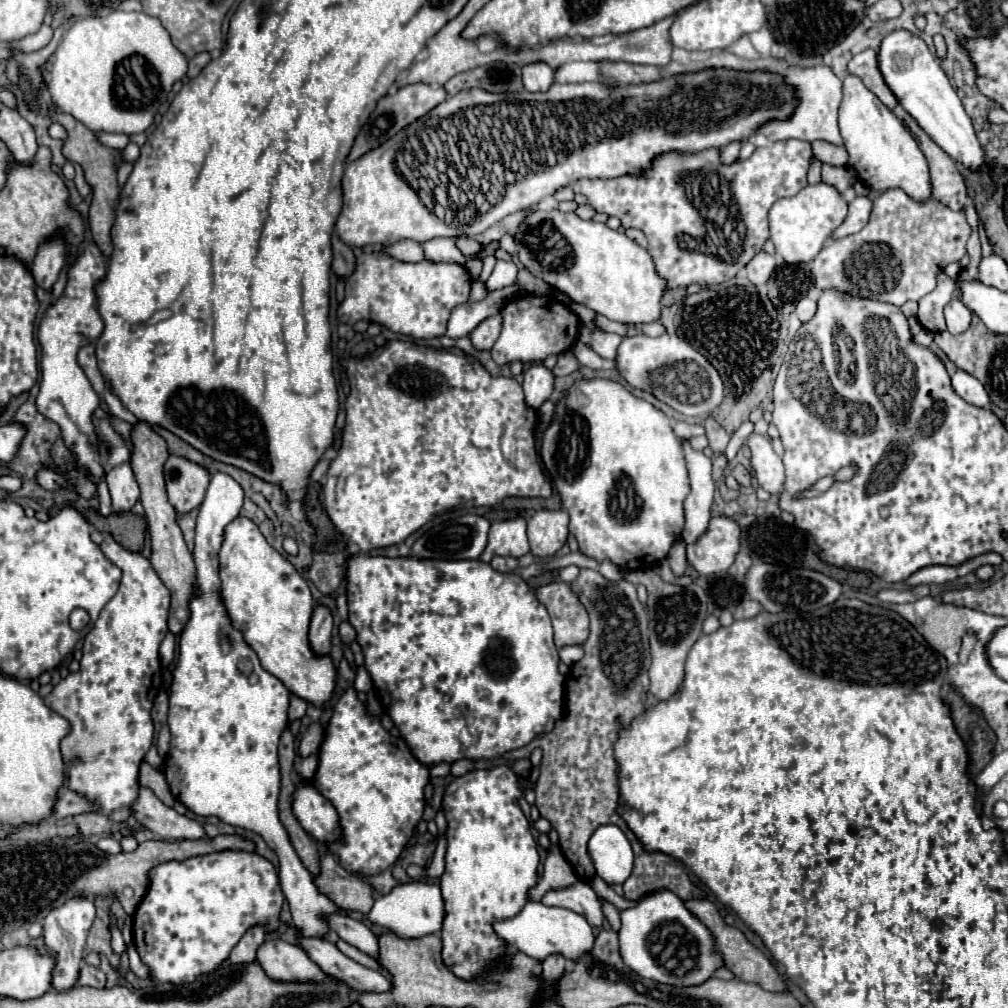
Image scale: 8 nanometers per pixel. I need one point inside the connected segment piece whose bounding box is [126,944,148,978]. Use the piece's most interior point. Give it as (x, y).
(136, 966)

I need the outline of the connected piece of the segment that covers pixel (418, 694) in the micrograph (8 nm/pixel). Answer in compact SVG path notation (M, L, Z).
M352 554L344 562L346 576L346 596L348 596L348 616L356 630L356 642L364 652L364 668L372 676L374 688L380 696L382 706L400 730L400 736L408 742L414 756L426 764L452 764L458 760L490 760L500 758L506 752L524 748L536 736L542 736L554 728L554 724L564 716L564 676L558 670L560 656L552 640L552 620L546 606L536 598L534 590L516 574L496 572L490 564L482 560L432 560L432 558L386 558L386 556L362 556Z

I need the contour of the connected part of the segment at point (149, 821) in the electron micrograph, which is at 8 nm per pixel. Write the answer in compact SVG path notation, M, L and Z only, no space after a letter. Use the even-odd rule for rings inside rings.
M140 786L138 798L132 802L132 812L138 824L164 840L194 840L206 836L204 828L196 820L190 820L178 814L174 808L164 806L154 792L144 786Z

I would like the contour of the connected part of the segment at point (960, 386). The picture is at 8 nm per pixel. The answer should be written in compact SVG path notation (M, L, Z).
M956 370L952 374L952 390L964 398L968 404L974 404L974 406L988 406L988 394L984 390L984 386L974 378L970 376L968 372L964 370Z

